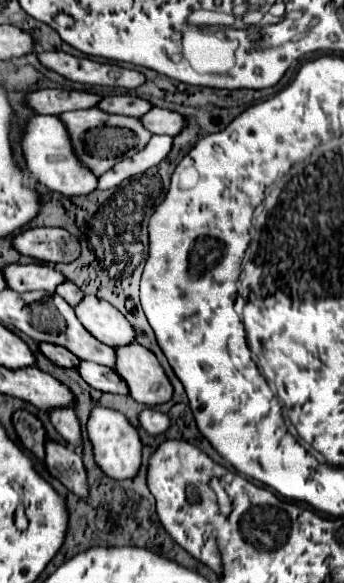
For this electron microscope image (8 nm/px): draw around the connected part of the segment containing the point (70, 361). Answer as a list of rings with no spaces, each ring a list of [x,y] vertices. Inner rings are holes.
[[[43,342],[39,344],[39,350],[57,366],[63,366],[63,368],[75,368],[79,364],[79,358],[75,358],[67,348],[59,348],[55,344],[49,344],[49,342]]]

